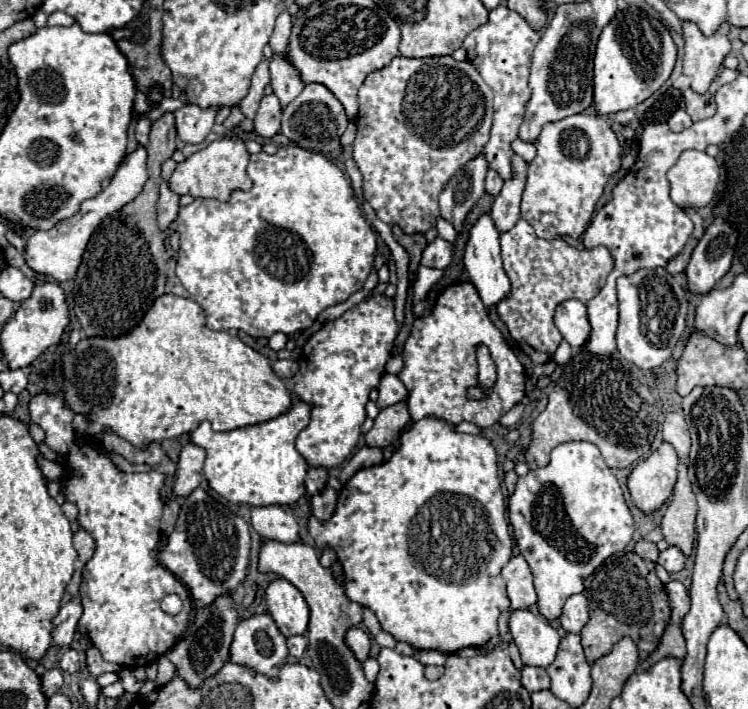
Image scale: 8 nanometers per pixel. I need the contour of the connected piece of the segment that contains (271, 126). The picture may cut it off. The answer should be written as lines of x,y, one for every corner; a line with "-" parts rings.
265,95
253,119
253,131
261,139
273,139
279,133
279,121
281,121
279,99
275,95

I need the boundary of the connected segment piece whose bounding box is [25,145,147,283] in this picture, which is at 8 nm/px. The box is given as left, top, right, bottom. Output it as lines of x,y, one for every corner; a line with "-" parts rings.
139,145
137,151
131,153
131,155
127,155
125,161
123,161
123,165
115,171
111,185
107,189
103,189
97,197
83,201
81,209
79,209
79,213
75,217
59,221
49,231
37,231
37,233
33,233
31,239
27,241
27,249
25,249
25,261
27,261
27,265
35,273
45,275
47,279
57,281
57,283
73,279
77,275
77,269
79,269
81,257
85,253
85,247
89,243
89,237
93,235
93,231
101,223
101,219
107,217
107,215
111,215
111,213
115,213
117,209
121,209
125,203
133,201
143,191
143,185
147,183
145,161
147,161
147,151
145,151
145,147

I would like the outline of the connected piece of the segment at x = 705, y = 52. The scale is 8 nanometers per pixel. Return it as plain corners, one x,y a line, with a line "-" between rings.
681,21
685,55
683,55
683,73
691,77
691,87
697,93
705,93
711,81
719,75
725,55
731,53
731,43
723,33
713,33
711,37
703,35
701,29
691,21

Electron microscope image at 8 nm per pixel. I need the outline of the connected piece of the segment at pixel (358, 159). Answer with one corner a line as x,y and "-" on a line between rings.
395,57
387,67
369,73
363,85
359,87
359,113
357,113
357,137
353,143
353,159
363,173
363,195
369,201
369,205
375,209
377,217
381,221
389,221
389,225
399,225
405,233
425,233
431,229
439,217
439,193
443,185
473,157
477,157
483,147
489,141
489,131
491,131
491,121
493,121
493,91
491,87
483,81
479,71
469,63
469,61
455,61
453,57
423,57
423,59
409,59
409,57

